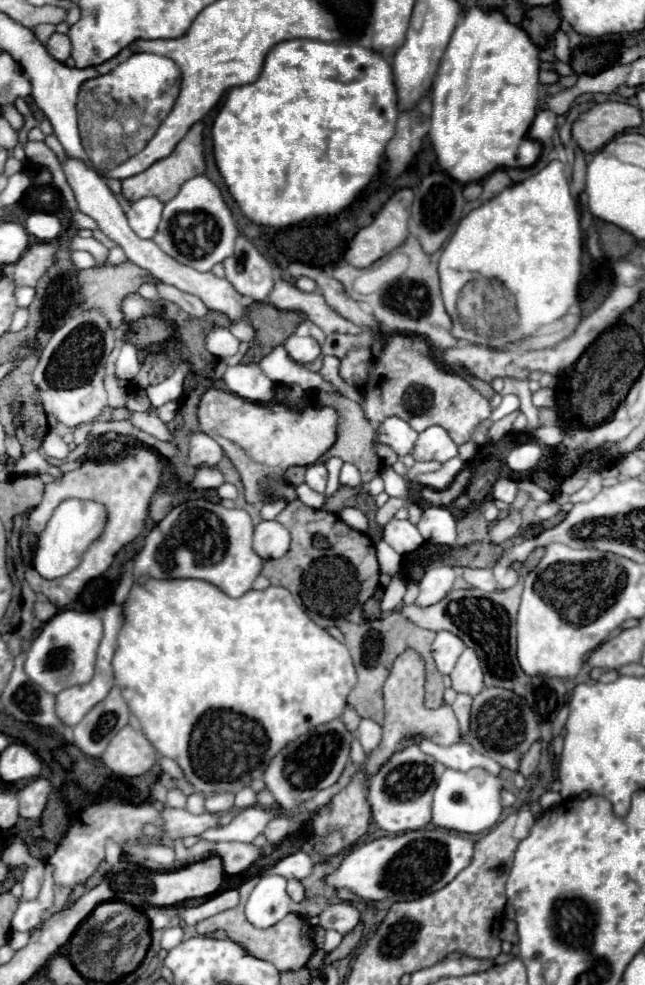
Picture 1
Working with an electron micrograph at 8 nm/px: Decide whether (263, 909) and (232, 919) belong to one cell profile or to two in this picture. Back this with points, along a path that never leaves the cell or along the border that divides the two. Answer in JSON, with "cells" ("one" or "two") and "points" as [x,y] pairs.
{"cells":"two","points":[[249,897],[245,905],[245,915],[249,923],[252,923],[256,928],[269,928],[285,917]]}

